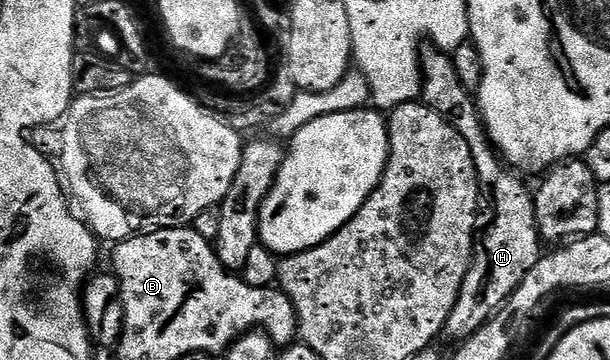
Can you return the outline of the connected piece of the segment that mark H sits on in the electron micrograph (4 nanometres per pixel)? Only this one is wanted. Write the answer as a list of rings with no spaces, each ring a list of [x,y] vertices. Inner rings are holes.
[[[428,42],[419,49],[419,61],[423,103],[442,114],[442,118],[446,118],[446,122],[450,122],[454,130],[466,138],[466,146],[470,146],[470,154],[474,154],[474,170],[480,183],[480,225],[472,246],[472,264],[443,331],[445,337],[463,342],[503,308],[510,294],[518,290],[522,278],[534,270],[534,262],[538,262],[542,255],[542,241],[536,225],[533,193],[530,188],[528,192],[527,186],[520,181],[523,179],[505,163],[493,146],[488,131],[484,129],[477,101],[473,93],[462,86],[451,55]]]

